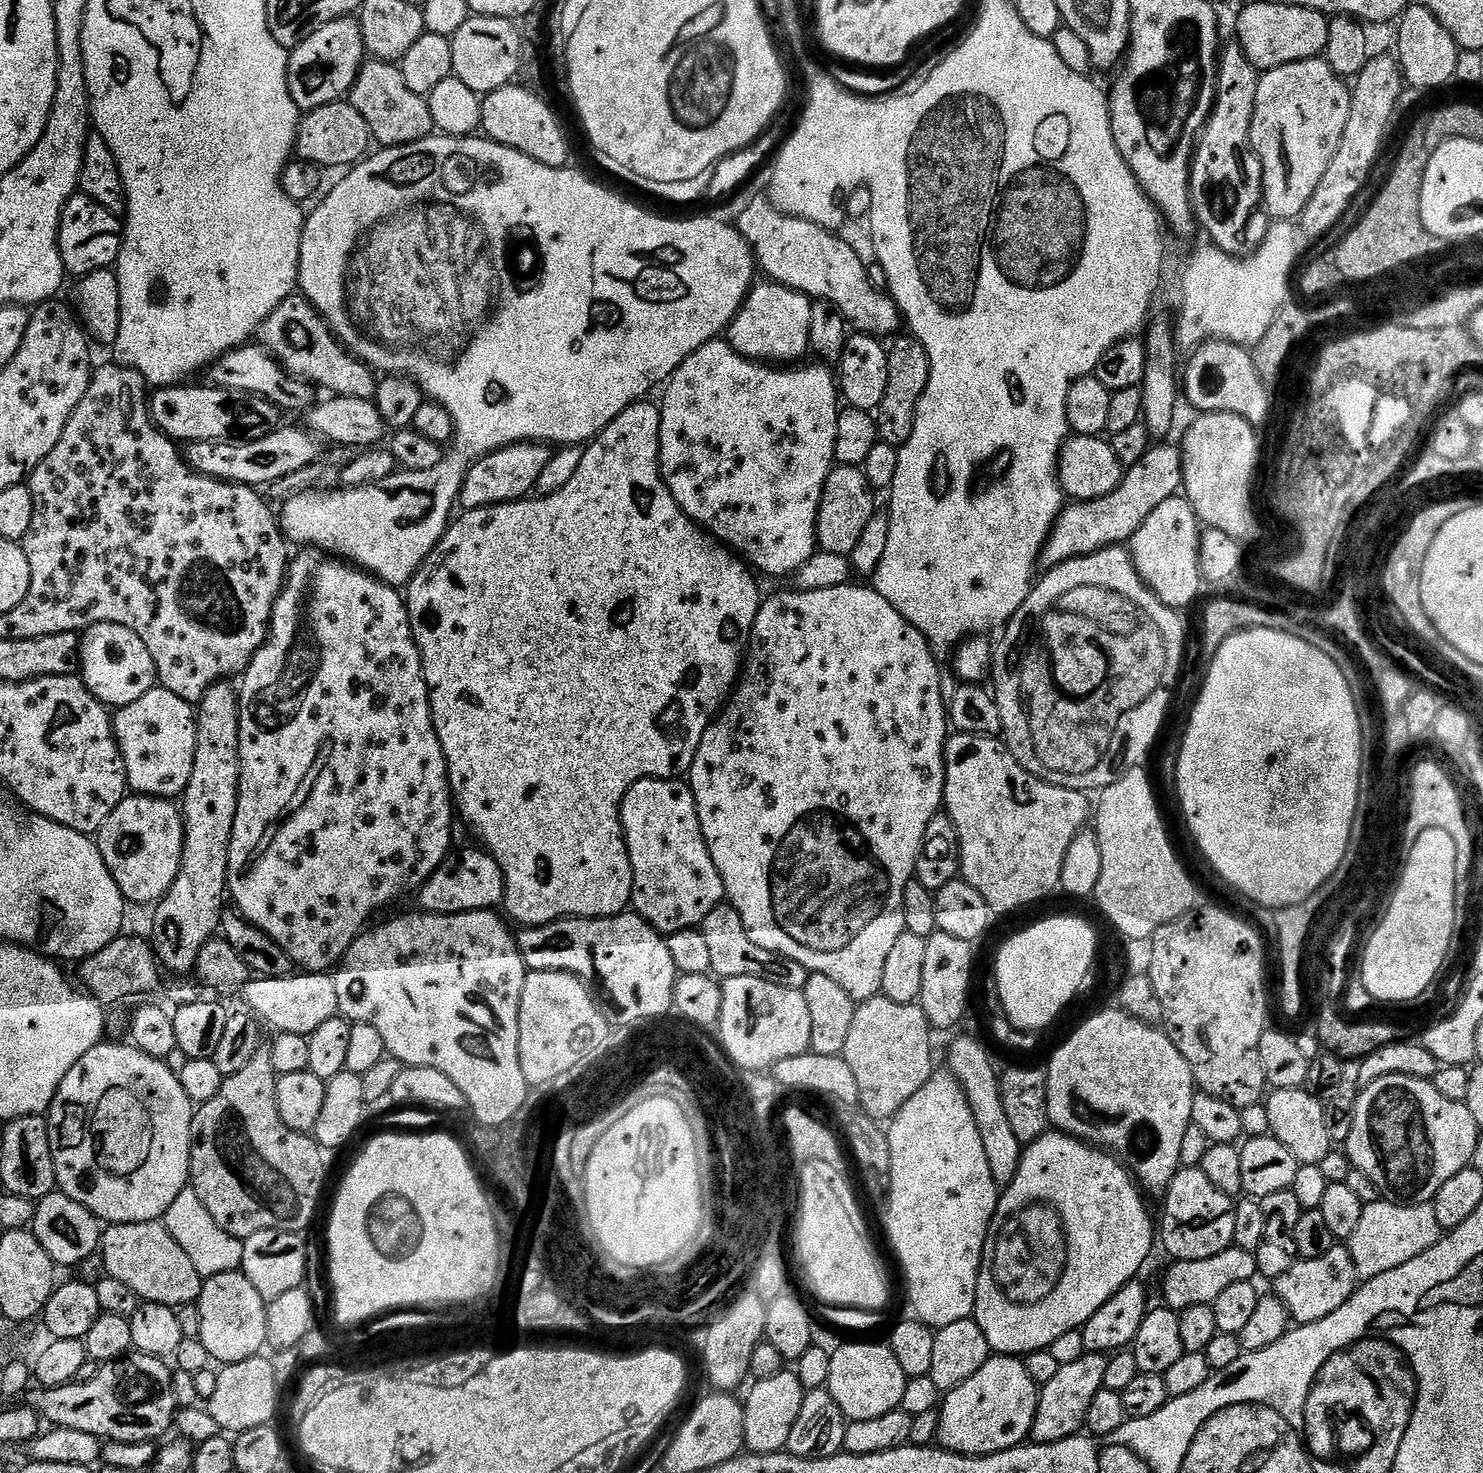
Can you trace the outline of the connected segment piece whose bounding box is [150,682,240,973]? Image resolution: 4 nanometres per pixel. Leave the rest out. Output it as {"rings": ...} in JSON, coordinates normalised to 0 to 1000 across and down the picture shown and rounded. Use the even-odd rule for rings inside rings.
{"rings":[[[156,464],[144,465],[134,477],[132,484],[132,508],[131,523],[123,541],[124,555],[124,576],[120,596],[117,601],[105,614],[105,623],[101,637],[102,644],[109,655],[116,660],[129,661],[134,653],[134,648],[139,640],[148,633],[148,624],[152,618],[154,604],[154,586],[155,585],[155,569],[158,566],[158,553],[160,553],[160,536],[162,536],[162,474]]]}

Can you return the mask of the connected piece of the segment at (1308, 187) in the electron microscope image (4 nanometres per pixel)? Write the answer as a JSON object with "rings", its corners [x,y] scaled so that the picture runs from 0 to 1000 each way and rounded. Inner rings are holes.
{"rings":[[[891,39],[870,42],[850,52],[846,79],[843,83],[843,96],[851,111],[851,138],[853,142],[855,141],[856,146],[860,147],[858,148],[871,151],[879,145],[886,129],[889,129],[889,124],[891,124],[891,118],[894,118],[894,113],[897,113],[902,102],[902,96],[905,96],[905,88],[908,88],[910,80],[911,69],[912,61],[907,52],[900,50]]]}

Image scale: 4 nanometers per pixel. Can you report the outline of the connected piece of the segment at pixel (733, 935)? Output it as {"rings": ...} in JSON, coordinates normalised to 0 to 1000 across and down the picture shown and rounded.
{"rings":[[[491,612],[484,614],[476,621],[471,632],[476,637],[476,645],[479,648],[479,662],[486,666],[492,664],[506,663],[514,667],[521,667],[524,669],[532,670],[536,673],[541,672],[546,664],[546,659],[540,653],[515,645],[504,636],[500,623]]]}

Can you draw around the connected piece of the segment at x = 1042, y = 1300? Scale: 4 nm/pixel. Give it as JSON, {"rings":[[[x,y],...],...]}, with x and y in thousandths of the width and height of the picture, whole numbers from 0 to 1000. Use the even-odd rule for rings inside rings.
{"rings":[[[707,767],[704,771],[700,773],[696,777],[693,777],[690,780],[690,785],[688,787],[686,792],[686,797],[684,797],[684,802],[679,804],[674,810],[672,816],[672,823],[666,833],[666,840],[664,844],[664,853],[661,857],[661,864],[659,865],[659,873],[658,874],[658,889],[657,895],[658,900],[662,903],[662,906],[665,906],[665,911],[670,916],[670,919],[676,921],[684,921],[686,922],[691,922],[695,918],[703,917],[704,916],[709,916],[709,912],[713,910],[716,906],[722,906],[722,904],[727,904],[730,902],[732,897],[735,897],[735,895],[738,895],[738,892],[740,892],[740,889],[743,889],[743,887],[746,887],[746,884],[748,884],[748,881],[751,881],[751,878],[754,878],[754,876],[757,876],[757,873],[759,873],[762,870],[767,868],[769,865],[769,863],[771,861],[771,857],[774,855],[774,852],[777,850],[777,844],[779,845],[781,842],[781,836],[778,833],[778,826],[774,823],[774,817],[771,815],[772,810],[770,809],[769,804],[767,803],[765,798],[753,787],[748,782],[745,782],[744,779],[740,779],[732,775],[726,774],[725,771],[720,771],[718,768],[713,768],[711,767]]]}

